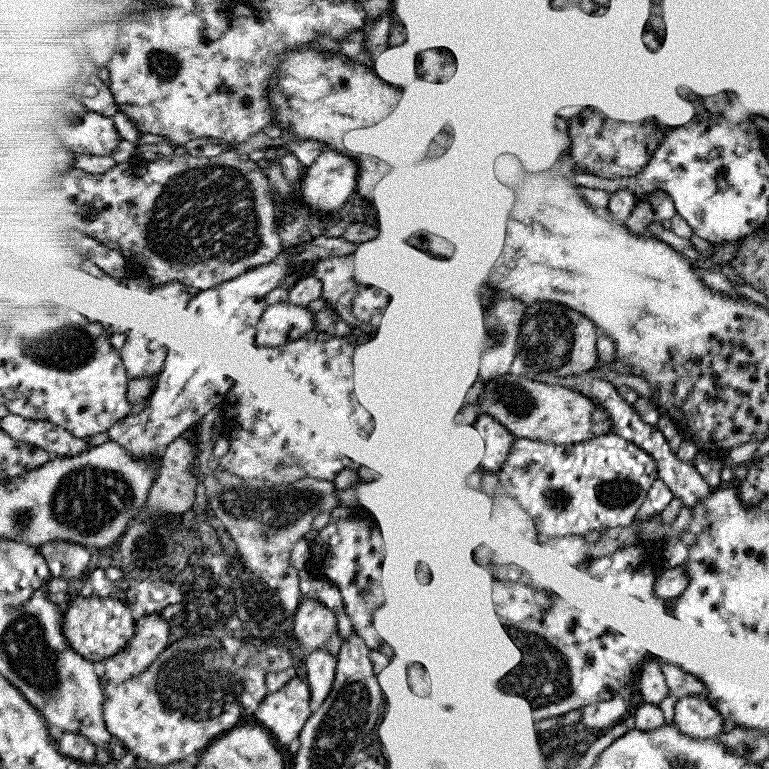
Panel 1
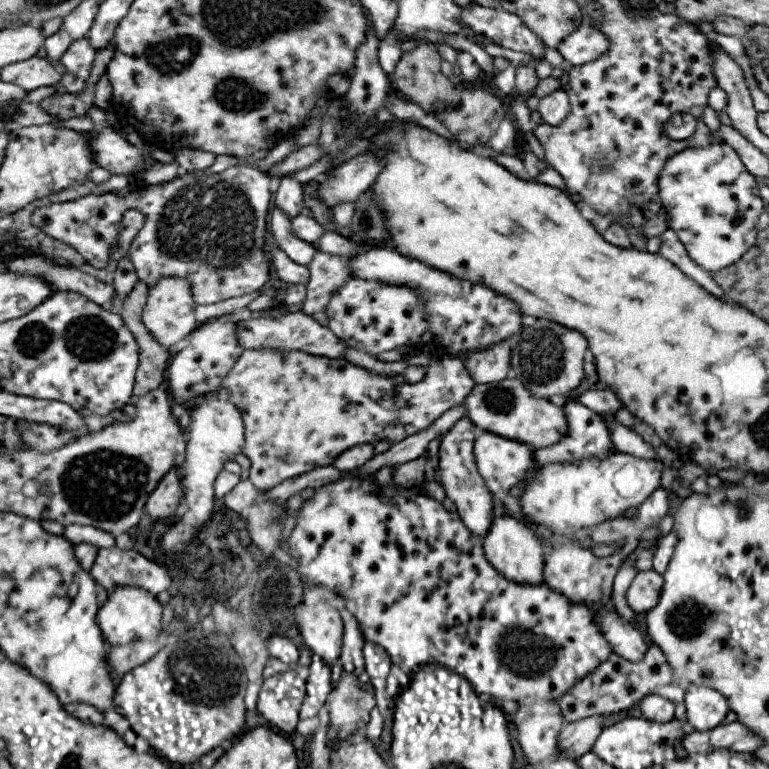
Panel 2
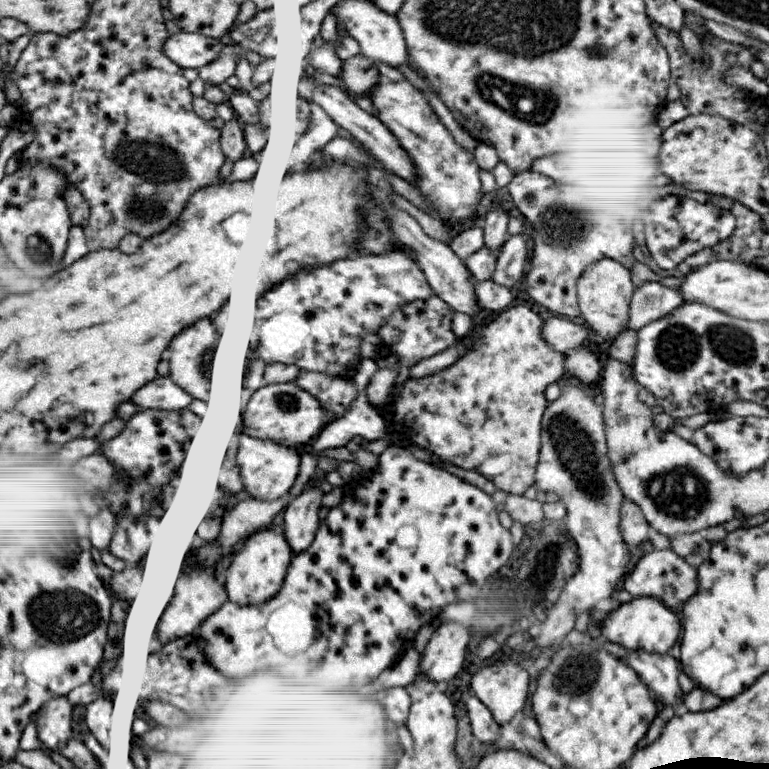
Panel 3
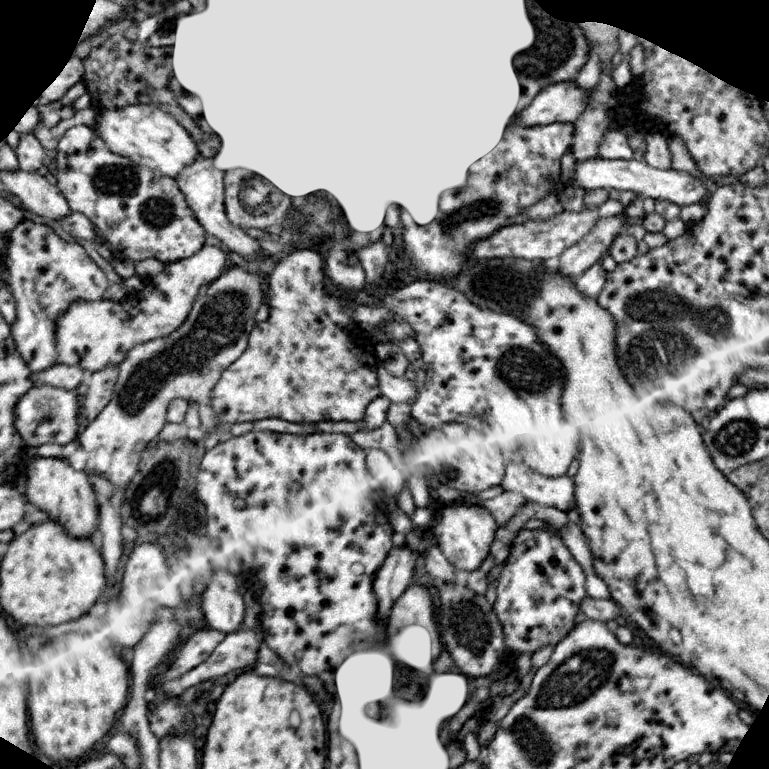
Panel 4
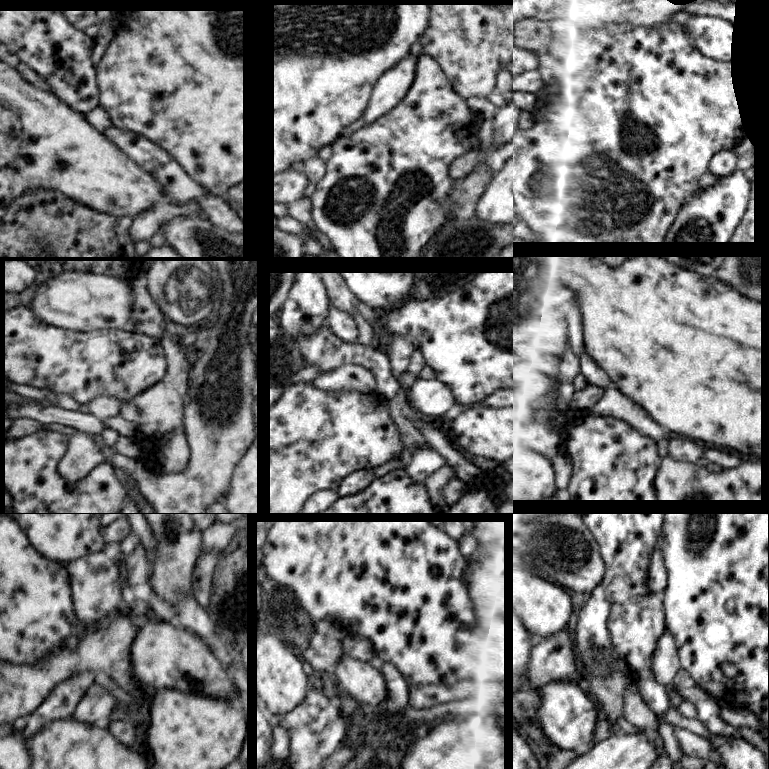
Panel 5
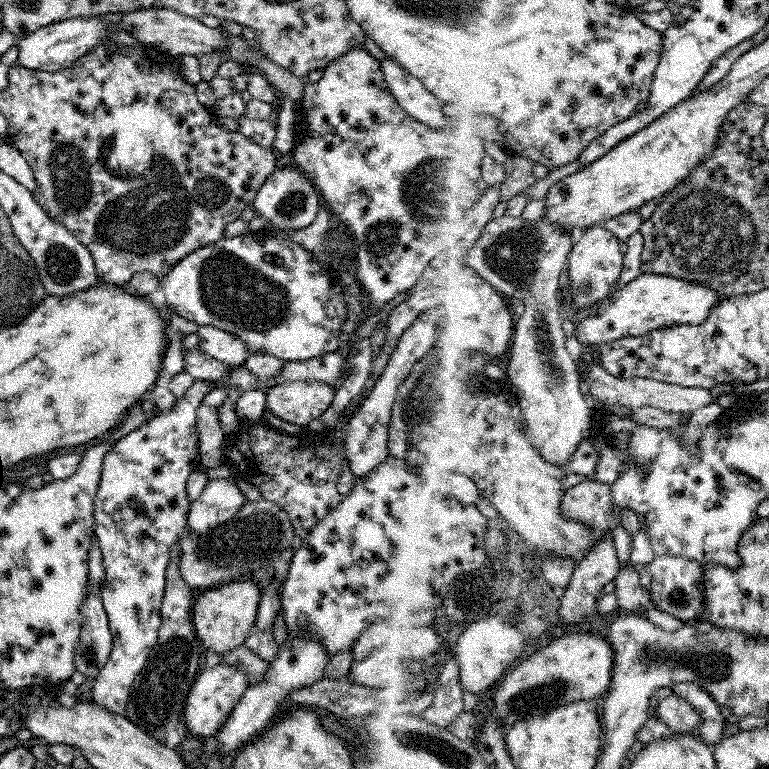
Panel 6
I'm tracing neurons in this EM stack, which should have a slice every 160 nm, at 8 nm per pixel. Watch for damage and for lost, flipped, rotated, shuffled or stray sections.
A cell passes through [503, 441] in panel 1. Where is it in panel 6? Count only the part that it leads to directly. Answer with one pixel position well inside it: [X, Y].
[222, 499]

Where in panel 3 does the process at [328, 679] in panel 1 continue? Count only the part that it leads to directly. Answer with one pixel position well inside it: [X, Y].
[478, 718]

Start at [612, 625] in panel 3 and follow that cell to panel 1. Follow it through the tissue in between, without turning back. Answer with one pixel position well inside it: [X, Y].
[99, 629]

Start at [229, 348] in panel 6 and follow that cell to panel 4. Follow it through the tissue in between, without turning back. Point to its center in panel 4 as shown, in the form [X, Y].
[553, 453]

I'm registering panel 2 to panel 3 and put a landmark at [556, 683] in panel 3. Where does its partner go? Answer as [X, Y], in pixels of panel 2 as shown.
[226, 680]

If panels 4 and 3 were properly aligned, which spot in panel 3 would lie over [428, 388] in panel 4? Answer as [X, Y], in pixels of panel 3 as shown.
[355, 363]

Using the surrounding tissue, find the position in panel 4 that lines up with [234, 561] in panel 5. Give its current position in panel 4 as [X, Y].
[171, 462]

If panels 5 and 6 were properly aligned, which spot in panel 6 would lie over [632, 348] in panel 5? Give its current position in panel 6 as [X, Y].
[129, 361]

